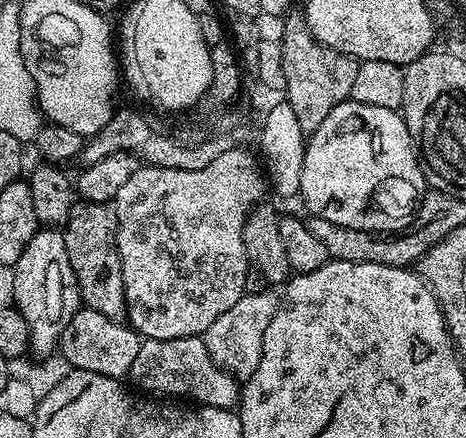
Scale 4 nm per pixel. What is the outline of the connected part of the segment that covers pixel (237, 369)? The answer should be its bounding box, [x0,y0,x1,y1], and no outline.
[203,290,279,382]

